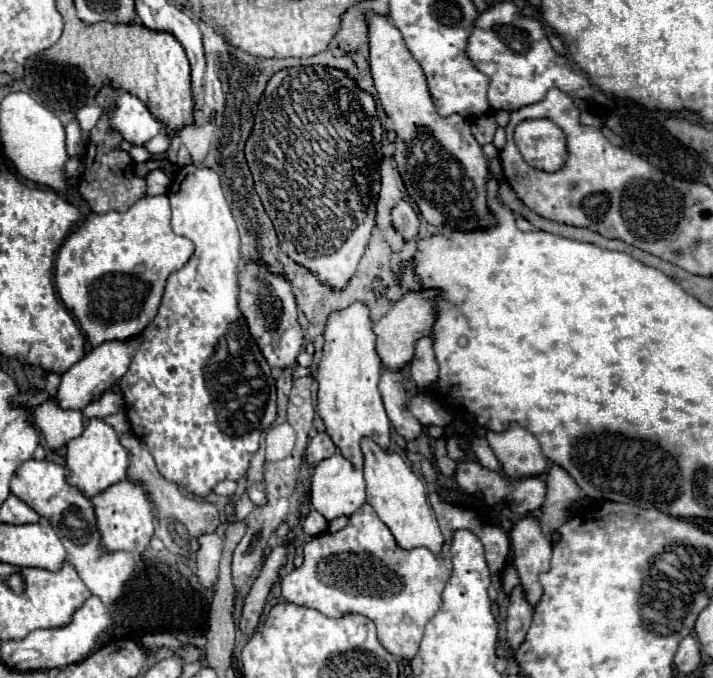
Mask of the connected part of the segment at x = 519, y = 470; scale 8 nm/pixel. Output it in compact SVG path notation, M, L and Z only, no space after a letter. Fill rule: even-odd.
M511 423L503 433L487 431L485 437L501 463L503 475L519 479L545 473L547 459L541 453L539 441L517 423Z

